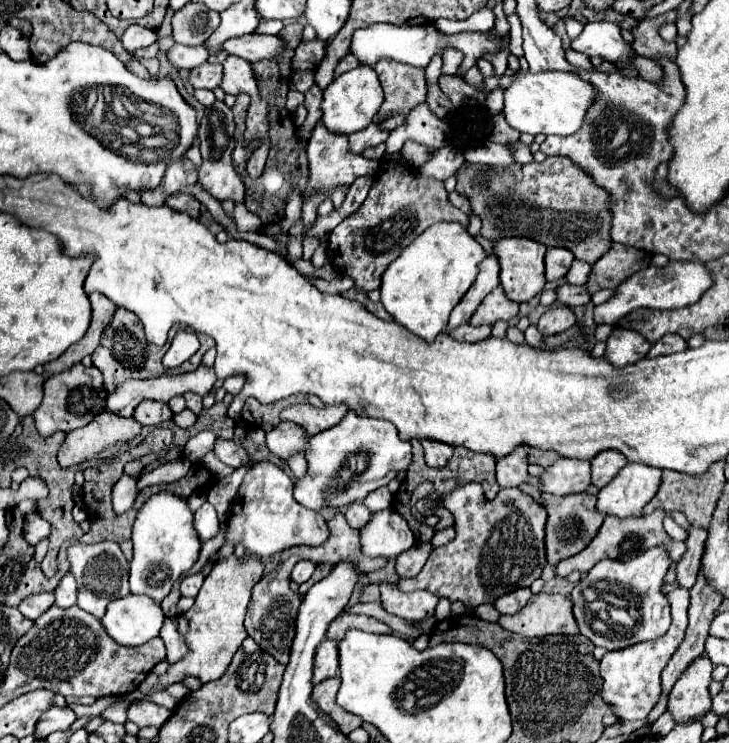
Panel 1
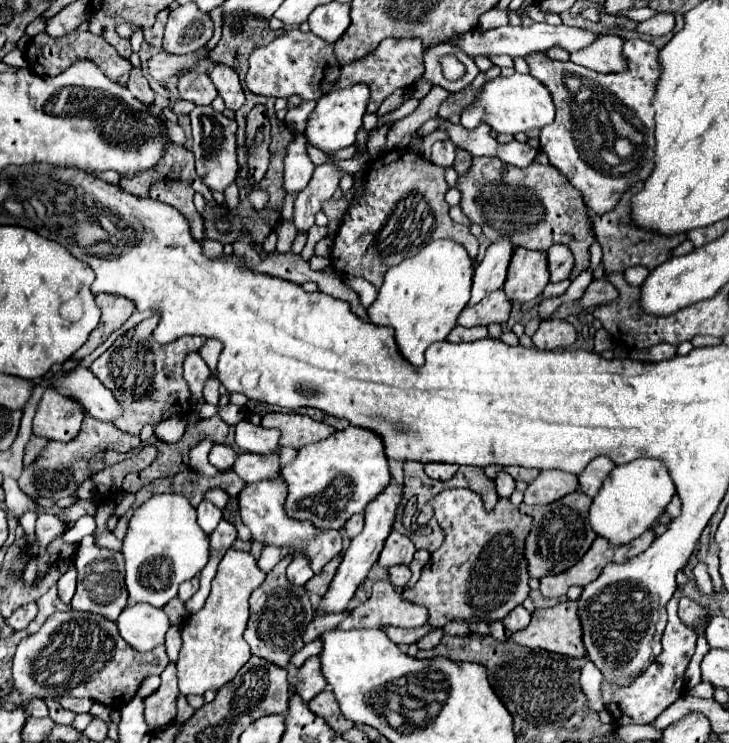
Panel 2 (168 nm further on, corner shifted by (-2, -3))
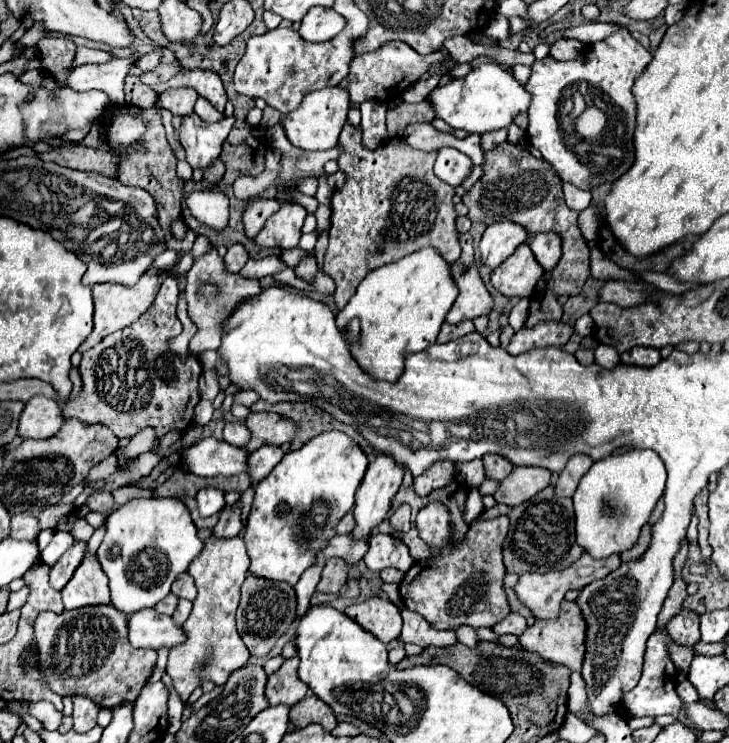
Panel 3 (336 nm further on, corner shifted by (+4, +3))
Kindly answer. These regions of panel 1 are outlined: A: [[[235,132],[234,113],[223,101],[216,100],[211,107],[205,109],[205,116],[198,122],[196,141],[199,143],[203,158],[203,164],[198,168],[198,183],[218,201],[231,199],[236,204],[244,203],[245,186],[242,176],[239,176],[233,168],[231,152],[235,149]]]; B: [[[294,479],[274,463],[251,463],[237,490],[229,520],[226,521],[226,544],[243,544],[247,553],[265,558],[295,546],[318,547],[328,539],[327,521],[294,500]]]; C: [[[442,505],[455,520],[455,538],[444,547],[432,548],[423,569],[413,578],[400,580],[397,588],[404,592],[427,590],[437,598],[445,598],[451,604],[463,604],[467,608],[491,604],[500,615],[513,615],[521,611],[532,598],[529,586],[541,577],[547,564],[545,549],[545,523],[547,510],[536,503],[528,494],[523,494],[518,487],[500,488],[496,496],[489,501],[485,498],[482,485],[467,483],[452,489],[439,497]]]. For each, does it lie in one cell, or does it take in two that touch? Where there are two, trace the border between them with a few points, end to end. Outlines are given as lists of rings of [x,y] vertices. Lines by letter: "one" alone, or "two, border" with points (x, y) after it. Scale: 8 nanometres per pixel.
A: one
B: one
C: two, border (528, 588), (517, 588), (502, 594), (494, 604)

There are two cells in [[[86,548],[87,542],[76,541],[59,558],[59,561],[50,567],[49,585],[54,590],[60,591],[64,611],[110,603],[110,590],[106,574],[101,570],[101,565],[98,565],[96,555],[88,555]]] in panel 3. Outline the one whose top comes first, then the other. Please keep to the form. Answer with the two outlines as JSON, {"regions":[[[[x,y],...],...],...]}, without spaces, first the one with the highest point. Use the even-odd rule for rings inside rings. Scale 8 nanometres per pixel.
{"regions":[[[[76,541],[59,558],[59,561],[53,567],[50,567],[49,585],[54,590],[61,591],[71,580],[75,570],[83,563],[84,556],[87,554],[86,548],[87,542]]],[[[96,555],[84,556],[83,563],[60,593],[64,611],[110,603],[108,579]]]]}

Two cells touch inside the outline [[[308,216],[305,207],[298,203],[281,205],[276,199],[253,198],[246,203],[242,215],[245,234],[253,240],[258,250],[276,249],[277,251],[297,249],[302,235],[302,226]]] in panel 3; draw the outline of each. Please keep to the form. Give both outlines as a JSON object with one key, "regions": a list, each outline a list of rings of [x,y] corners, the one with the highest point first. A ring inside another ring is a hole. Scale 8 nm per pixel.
{"regions":[[[[253,198],[246,203],[245,211],[242,215],[245,234],[249,239],[257,236],[261,228],[265,225],[267,218],[279,210],[281,203],[276,199]]],[[[298,203],[281,205],[275,214],[267,218],[257,236],[253,237],[254,245],[258,246],[258,250],[297,249],[306,216],[305,207]]]]}

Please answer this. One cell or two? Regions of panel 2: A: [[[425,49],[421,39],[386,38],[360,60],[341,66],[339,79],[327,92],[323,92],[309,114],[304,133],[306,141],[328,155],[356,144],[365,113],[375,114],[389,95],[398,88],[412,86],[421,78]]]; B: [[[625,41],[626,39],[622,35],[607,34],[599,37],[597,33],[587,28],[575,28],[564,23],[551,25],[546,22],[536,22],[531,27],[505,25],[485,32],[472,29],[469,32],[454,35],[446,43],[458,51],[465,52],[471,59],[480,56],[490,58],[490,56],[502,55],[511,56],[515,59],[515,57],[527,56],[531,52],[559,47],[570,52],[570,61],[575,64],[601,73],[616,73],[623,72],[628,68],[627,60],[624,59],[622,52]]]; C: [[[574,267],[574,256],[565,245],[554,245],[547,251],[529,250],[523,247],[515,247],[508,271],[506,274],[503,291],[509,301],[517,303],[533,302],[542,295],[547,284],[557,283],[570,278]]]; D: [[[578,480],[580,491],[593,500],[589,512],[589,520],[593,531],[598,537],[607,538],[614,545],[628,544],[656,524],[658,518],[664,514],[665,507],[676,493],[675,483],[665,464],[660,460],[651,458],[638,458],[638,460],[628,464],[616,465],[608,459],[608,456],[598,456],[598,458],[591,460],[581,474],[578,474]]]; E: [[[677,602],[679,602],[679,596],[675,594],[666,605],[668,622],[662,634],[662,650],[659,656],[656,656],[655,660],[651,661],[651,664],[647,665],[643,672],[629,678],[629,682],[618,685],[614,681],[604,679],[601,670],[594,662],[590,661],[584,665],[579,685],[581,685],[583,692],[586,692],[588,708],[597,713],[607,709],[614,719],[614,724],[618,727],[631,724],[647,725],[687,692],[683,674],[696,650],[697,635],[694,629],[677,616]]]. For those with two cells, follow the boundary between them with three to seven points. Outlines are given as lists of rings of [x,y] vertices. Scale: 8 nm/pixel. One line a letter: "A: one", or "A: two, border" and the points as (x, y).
A: two, border (329, 89), (337, 90), (354, 83), (365, 83), (370, 92), (367, 112)
B: two, border (600, 37), (589, 45), (570, 53)
C: two, border (547, 251), (547, 269), (550, 282)
D: two, border (616, 465), (602, 481), (593, 498)
E: two, border (603, 678), (599, 683), (599, 698), (604, 708)

